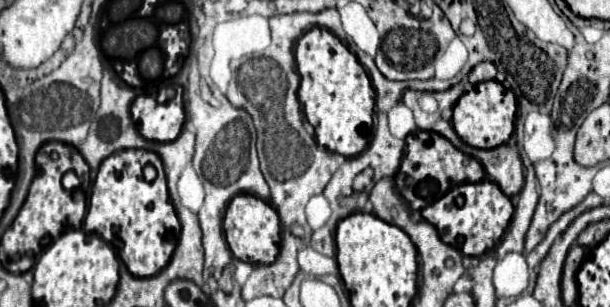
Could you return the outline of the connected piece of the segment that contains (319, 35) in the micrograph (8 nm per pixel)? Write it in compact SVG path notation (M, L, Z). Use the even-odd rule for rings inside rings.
M311 28L299 38L295 60L301 76L299 102L303 104L305 118L315 128L317 142L345 158L361 154L367 148L373 130L375 92L363 66L357 62L357 56L327 28Z

